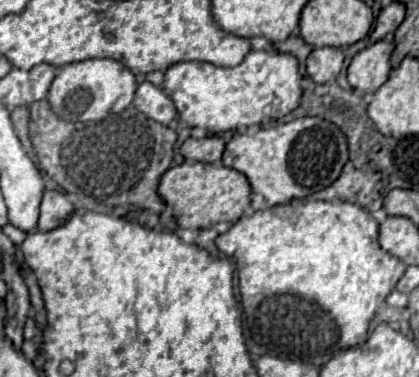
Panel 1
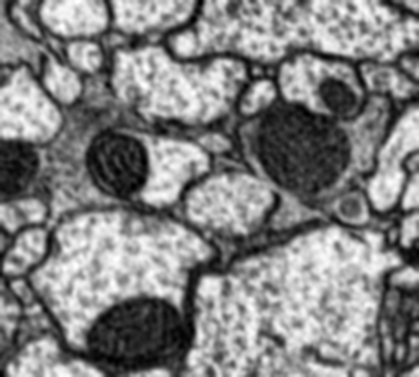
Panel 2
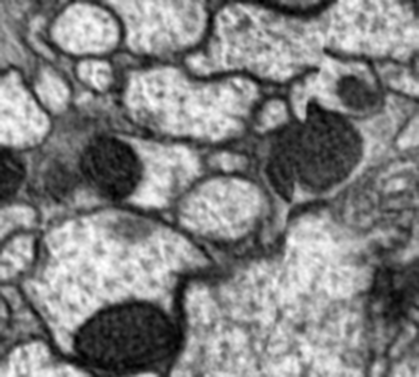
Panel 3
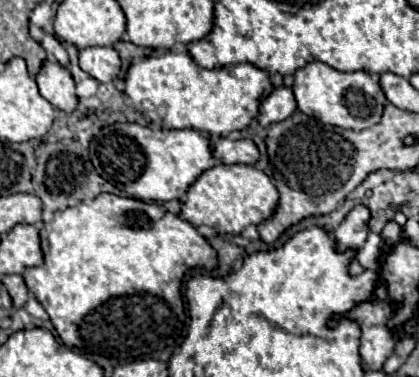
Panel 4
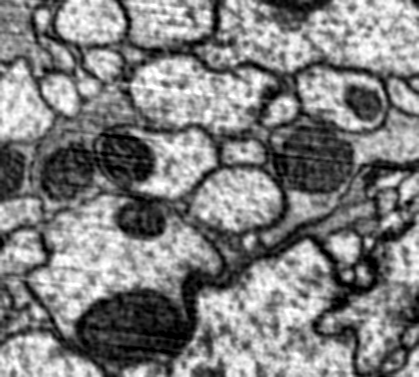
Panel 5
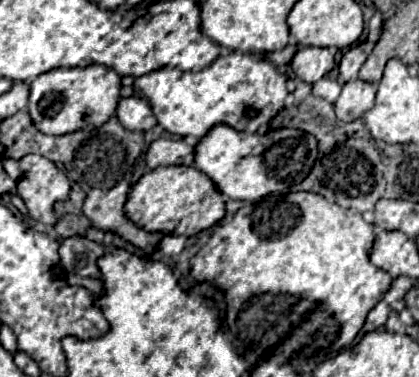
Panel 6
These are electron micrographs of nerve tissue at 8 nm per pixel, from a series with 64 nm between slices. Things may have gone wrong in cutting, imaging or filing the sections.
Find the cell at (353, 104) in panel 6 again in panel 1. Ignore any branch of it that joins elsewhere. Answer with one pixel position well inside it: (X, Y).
(370, 66)

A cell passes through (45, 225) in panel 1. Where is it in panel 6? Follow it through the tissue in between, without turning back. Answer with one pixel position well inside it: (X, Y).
(79, 256)

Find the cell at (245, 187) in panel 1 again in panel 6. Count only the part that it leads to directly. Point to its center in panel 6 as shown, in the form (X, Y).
(179, 200)

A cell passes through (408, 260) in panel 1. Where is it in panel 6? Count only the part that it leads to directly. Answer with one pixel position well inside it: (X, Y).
(392, 251)

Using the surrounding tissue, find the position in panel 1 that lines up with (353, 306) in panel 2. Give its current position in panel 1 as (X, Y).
(76, 299)

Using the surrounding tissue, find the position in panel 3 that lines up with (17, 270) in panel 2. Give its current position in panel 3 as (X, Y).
(4, 274)

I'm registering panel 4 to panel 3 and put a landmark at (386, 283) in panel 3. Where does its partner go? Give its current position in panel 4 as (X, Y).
(384, 294)

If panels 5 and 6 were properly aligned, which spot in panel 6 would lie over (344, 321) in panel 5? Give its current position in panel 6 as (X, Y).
(74, 321)

